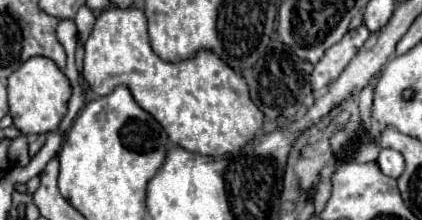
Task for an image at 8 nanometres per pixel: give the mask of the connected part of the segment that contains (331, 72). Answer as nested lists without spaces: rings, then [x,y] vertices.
[[[360,25],[352,33],[346,33],[340,43],[332,45],[324,53],[324,59],[320,59],[320,63],[316,63],[316,67],[310,75],[312,91],[320,91],[326,85],[330,85],[332,81],[336,81],[338,75],[344,71],[344,67],[350,63],[350,59],[366,43],[368,37],[370,37],[370,31],[366,29],[366,25]]]

